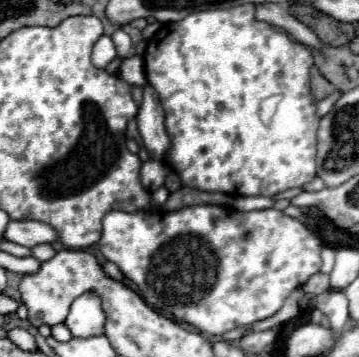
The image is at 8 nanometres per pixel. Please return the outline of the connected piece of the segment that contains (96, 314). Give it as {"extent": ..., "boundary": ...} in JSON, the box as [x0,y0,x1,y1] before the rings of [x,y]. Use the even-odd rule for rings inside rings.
{"extent":[63,290,105,338],"boundary":[[[91,290],[75,298],[69,316],[65,318],[63,324],[71,330],[73,338],[91,338],[103,334],[105,312],[103,312],[101,296],[95,290]]]}

